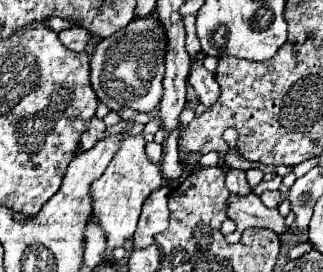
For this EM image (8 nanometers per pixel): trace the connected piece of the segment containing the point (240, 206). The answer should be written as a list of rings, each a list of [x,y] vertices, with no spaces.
[[[250,192],[246,196],[230,194],[226,210],[228,210],[228,216],[236,222],[238,232],[241,232],[241,236],[246,228],[252,228],[252,226],[270,228],[276,234],[288,232],[286,224],[284,224],[284,218],[278,214],[278,210],[276,208],[274,210],[266,208],[262,204],[262,200],[254,192]]]

